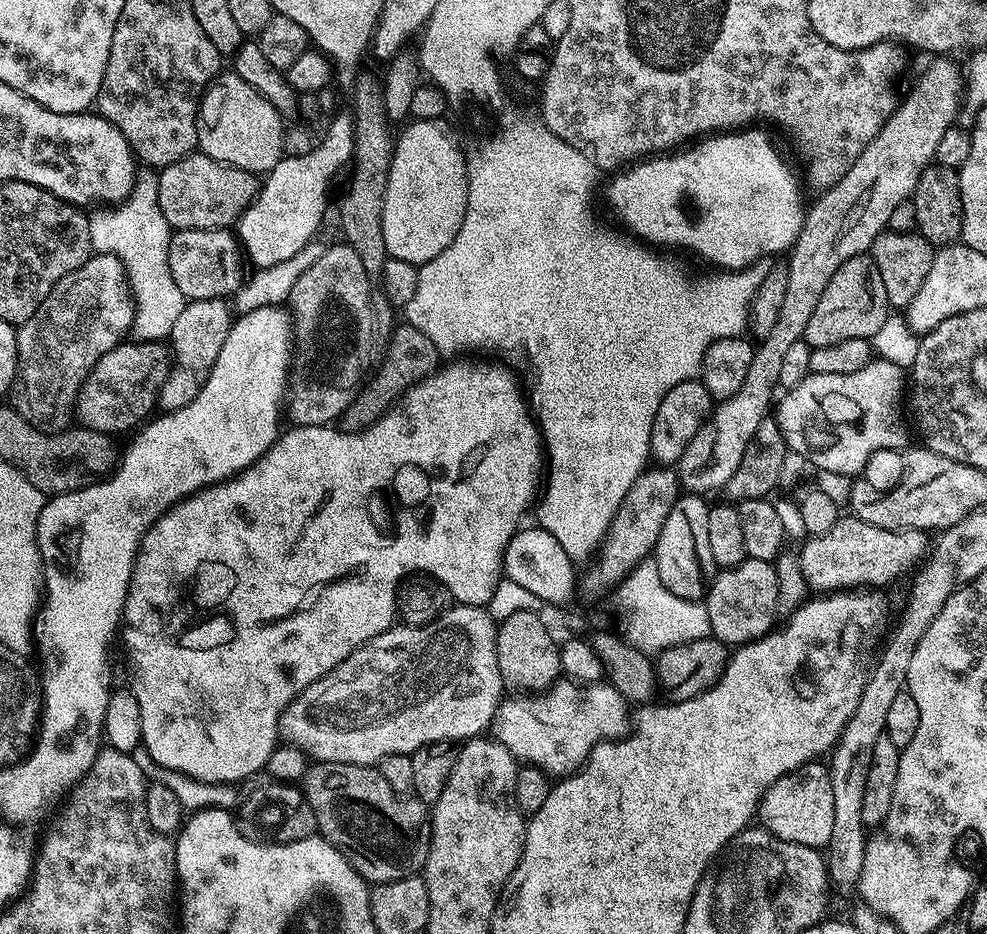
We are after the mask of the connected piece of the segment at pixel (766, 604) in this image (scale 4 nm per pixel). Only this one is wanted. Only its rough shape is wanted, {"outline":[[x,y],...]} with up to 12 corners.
{"outline":[[773,561],[719,569],[706,597],[712,636],[749,644],[778,620]]}

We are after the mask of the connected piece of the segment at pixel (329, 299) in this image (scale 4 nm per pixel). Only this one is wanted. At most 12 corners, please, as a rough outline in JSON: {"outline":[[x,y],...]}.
{"outline":[[346,242],[290,297],[300,426],[339,421],[365,383],[372,287]]}

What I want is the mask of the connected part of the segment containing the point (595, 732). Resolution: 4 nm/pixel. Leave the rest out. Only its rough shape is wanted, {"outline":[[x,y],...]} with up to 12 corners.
{"outline":[[607,682],[501,699],[495,739],[563,778],[629,731]]}

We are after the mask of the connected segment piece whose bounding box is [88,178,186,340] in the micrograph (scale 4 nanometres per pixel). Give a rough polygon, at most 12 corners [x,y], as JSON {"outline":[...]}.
{"outline":[[155,179],[88,216],[92,247],[124,263],[135,339],[171,337],[186,301],[170,278]]}

